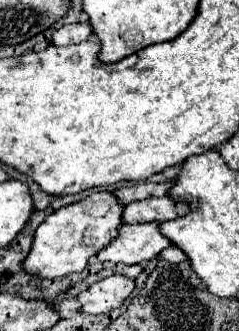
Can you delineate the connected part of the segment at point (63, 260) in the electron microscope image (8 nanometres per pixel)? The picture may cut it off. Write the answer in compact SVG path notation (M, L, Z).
M95 192L77 204L55 210L35 230L31 250L21 264L23 272L35 278L61 278L81 272L87 266L87 258L95 256L117 236L117 228L121 226L121 210L123 206L109 192Z

